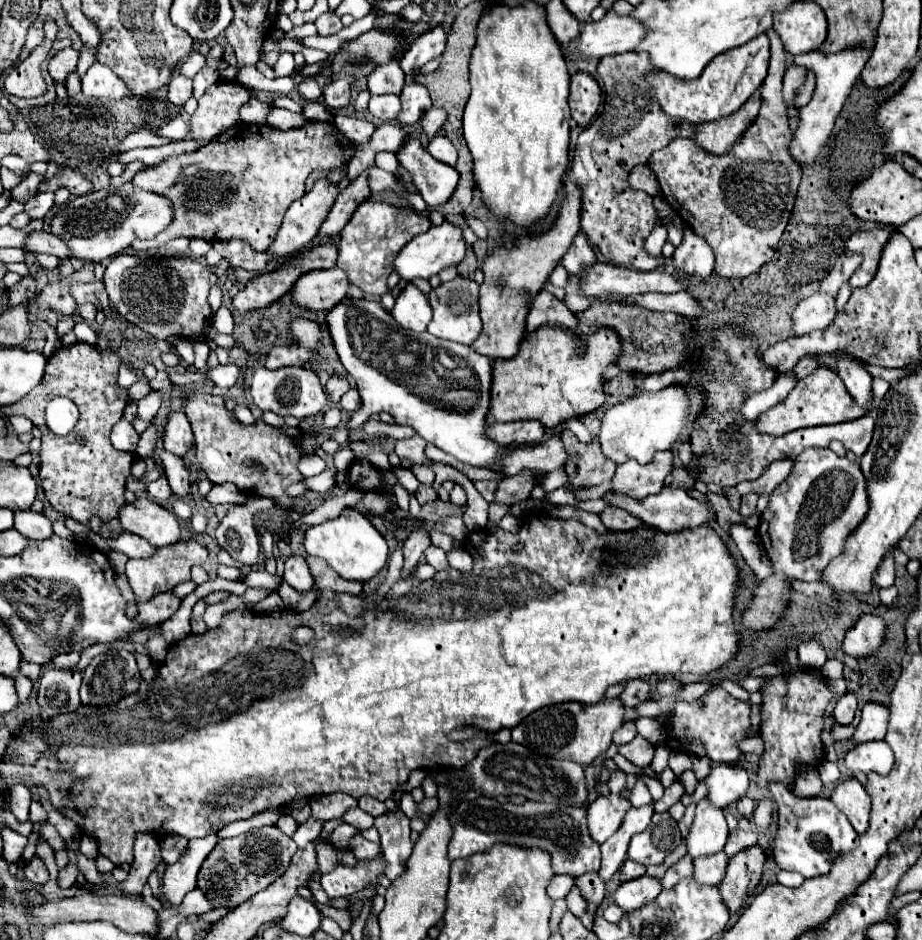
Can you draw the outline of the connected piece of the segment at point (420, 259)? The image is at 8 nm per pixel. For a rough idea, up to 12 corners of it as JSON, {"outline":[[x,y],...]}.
{"outline":[[445,219],[395,259],[405,281],[429,279],[465,257],[463,231]]}

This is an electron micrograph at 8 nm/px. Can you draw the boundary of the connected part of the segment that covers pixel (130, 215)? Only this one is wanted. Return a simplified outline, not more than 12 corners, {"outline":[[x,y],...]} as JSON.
{"outline":[[133,183],[55,209],[71,257],[103,261],[171,223],[167,197]]}

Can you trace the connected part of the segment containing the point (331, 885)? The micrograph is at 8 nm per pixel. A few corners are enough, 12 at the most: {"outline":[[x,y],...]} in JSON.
{"outline":[[375,857],[355,867],[337,865],[321,875],[331,899],[353,895],[377,883],[385,861]]}

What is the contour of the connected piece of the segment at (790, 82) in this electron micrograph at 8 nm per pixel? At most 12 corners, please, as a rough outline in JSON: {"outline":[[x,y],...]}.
{"outline":[[789,65],[783,77],[783,95],[791,105],[795,89],[805,83],[805,67]]}

